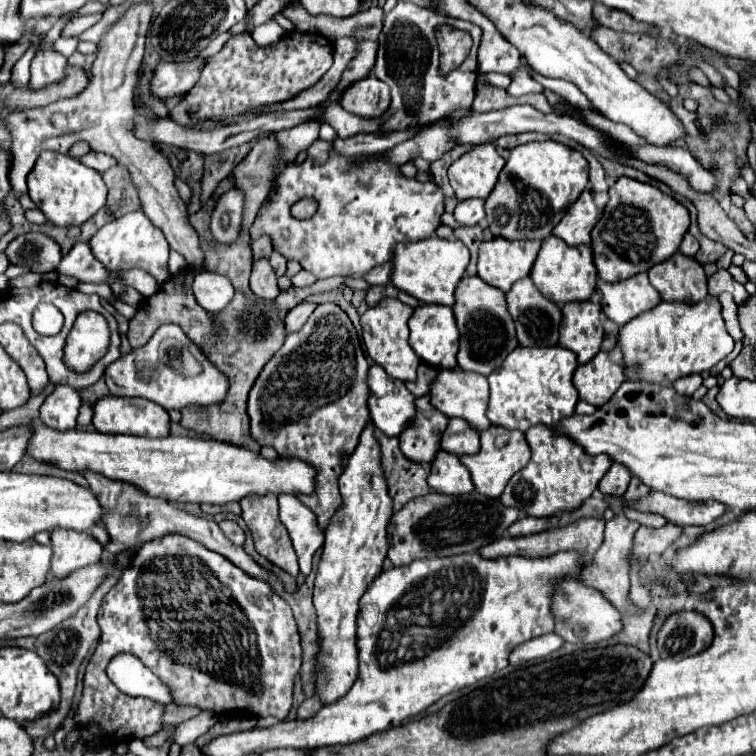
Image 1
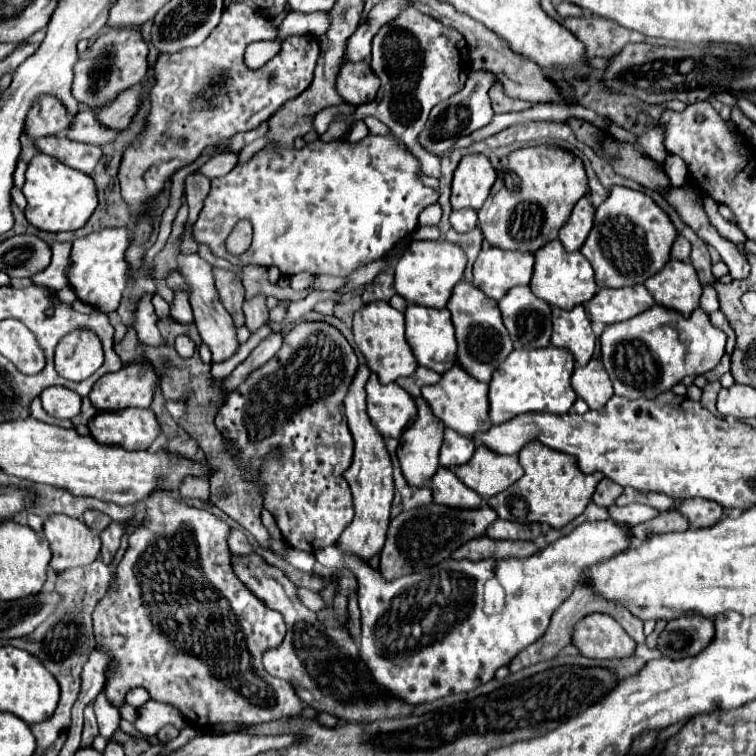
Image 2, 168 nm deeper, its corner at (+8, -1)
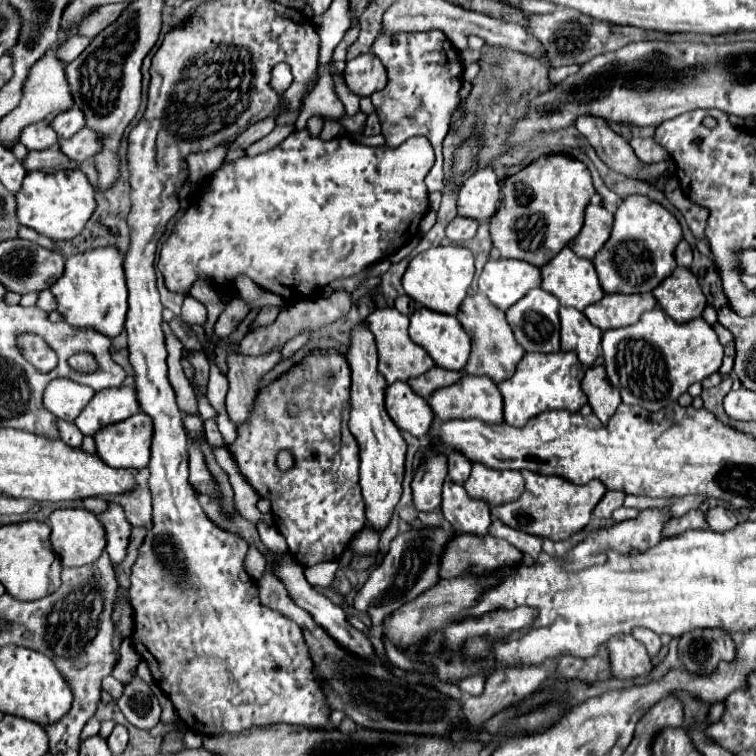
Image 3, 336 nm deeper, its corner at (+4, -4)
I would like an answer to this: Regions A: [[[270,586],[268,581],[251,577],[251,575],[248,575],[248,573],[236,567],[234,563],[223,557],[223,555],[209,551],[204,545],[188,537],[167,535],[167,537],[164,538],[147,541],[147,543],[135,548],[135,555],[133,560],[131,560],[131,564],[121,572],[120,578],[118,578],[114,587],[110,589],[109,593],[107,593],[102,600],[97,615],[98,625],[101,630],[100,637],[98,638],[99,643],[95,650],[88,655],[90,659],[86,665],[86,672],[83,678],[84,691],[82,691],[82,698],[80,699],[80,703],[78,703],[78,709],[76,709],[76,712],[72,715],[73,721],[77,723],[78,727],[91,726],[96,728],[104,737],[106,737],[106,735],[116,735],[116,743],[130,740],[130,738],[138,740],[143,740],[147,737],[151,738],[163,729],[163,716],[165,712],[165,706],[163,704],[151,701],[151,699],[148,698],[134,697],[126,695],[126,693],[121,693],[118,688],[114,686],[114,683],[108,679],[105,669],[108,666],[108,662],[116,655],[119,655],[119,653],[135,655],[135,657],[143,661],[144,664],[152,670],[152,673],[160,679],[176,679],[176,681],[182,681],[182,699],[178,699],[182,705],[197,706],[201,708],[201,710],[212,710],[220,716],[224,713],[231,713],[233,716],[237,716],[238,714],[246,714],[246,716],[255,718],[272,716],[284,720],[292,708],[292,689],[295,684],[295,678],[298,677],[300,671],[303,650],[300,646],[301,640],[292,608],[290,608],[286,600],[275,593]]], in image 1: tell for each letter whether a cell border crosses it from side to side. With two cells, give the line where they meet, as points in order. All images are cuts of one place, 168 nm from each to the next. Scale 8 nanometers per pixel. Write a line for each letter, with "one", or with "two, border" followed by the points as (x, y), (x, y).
A: one

